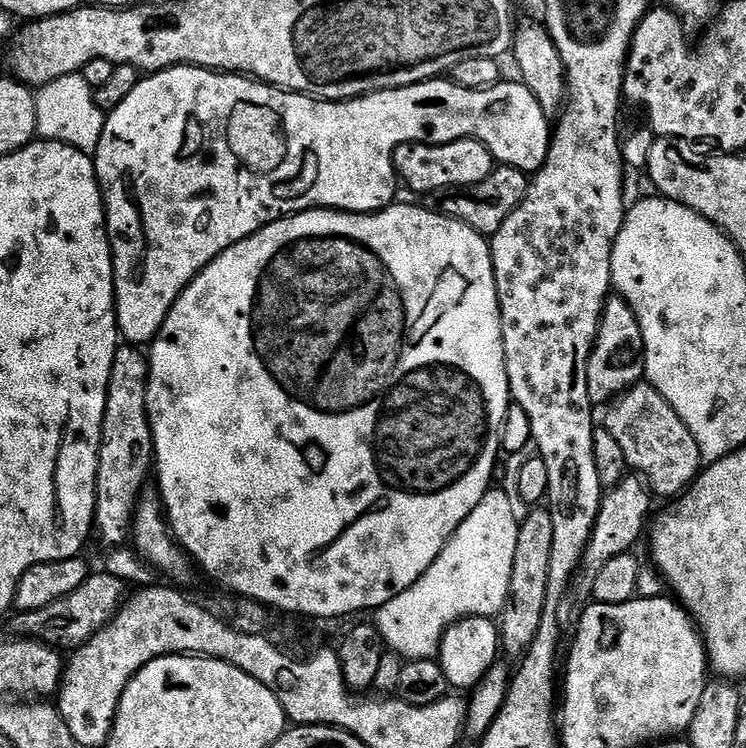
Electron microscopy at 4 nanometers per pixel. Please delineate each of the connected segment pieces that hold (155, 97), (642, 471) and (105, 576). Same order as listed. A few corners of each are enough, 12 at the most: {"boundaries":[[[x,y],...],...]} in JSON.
{"boundaries":[[[177,64],[94,153],[116,327],[309,210],[378,212],[399,144],[534,174],[522,82],[317,100]],[[633,384],[602,427],[653,497],[700,475],[694,434],[652,384]],[[91,573],[72,594],[15,613],[11,632],[77,648],[112,620],[126,584]]]}

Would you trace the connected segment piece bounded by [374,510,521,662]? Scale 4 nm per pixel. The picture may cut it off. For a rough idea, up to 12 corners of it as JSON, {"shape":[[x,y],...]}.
{"shape":[[477,510],[375,609],[387,651],[430,660],[452,624],[499,617],[521,521]]}

